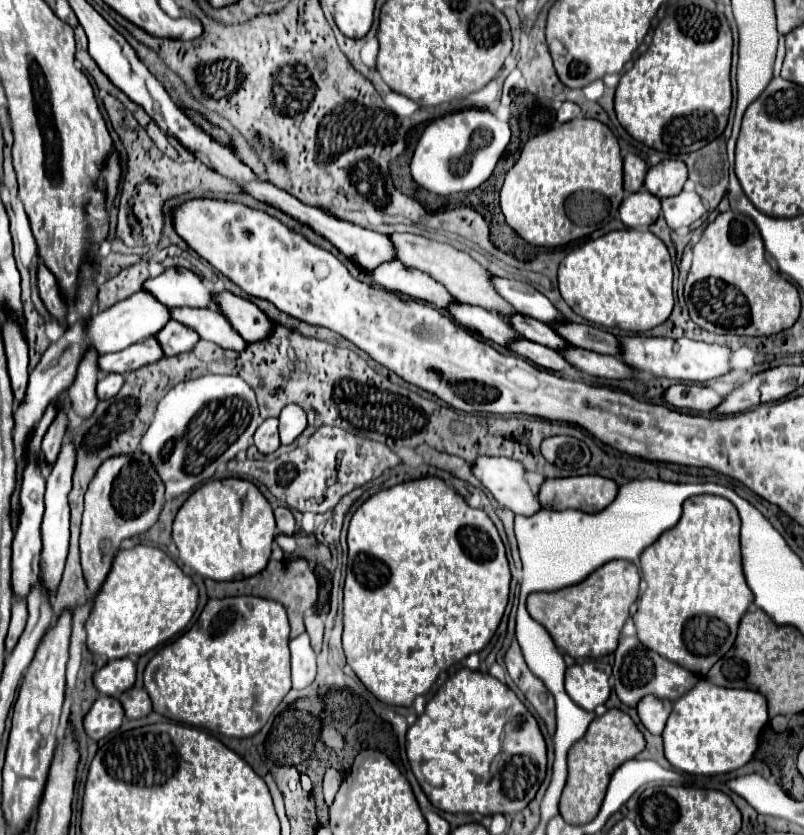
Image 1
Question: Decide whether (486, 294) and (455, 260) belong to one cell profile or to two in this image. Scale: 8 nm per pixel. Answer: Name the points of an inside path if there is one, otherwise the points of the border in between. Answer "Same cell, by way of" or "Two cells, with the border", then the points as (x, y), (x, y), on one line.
Same cell, by way of (468, 279)

